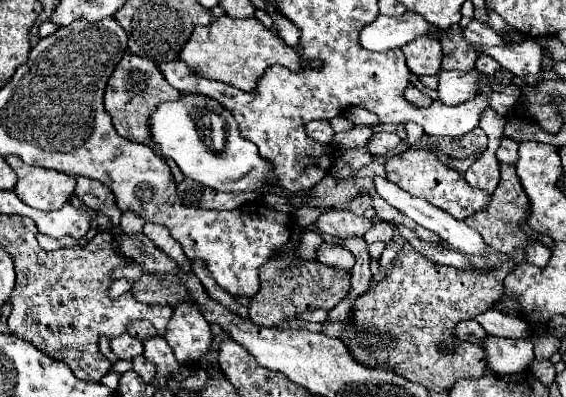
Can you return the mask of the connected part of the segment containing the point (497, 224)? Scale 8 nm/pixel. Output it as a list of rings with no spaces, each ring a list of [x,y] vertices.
[[[500,163],[500,183],[498,183],[498,189],[496,193],[492,195],[492,201],[486,209],[478,211],[476,215],[468,217],[468,227],[476,229],[492,249],[508,255],[516,265],[520,263],[526,263],[526,247],[528,243],[532,241],[524,229],[522,229],[522,223],[526,223],[526,217],[530,213],[530,201],[522,189],[522,183],[516,175],[516,165],[506,165],[506,163]]]

